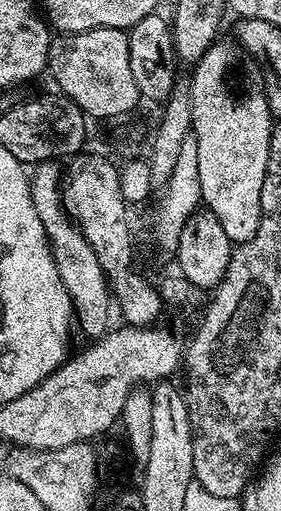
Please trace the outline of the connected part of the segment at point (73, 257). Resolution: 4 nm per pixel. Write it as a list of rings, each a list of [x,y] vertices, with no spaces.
[[[57,161],[36,164],[29,175],[29,188],[35,213],[39,213],[39,221],[43,221],[43,229],[49,239],[49,248],[55,257],[55,267],[59,269],[63,285],[73,302],[76,326],[78,328],[81,326],[81,331],[85,335],[100,337],[111,327],[109,323],[111,288],[99,265],[99,257],[95,257],[95,249],[81,235],[81,230],[69,216],[65,206],[62,164]]]

